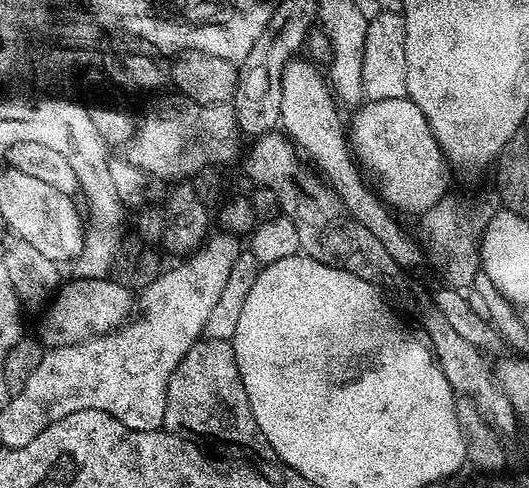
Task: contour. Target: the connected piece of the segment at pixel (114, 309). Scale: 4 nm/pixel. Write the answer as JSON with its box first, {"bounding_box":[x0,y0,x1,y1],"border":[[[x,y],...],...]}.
{"bounding_box":[37,277,136,347],"border":[[[110,277],[75,278],[68,286],[60,285],[57,293],[50,299],[46,307],[47,315],[44,316],[37,334],[44,347],[72,346],[90,338],[100,338],[103,334],[114,334],[132,317],[131,309],[134,311],[136,306],[136,295],[121,284],[111,281]]]}

